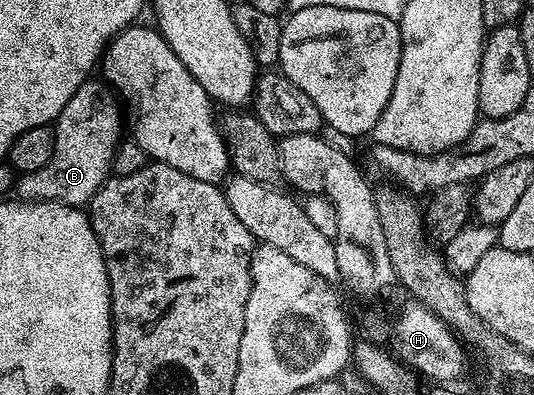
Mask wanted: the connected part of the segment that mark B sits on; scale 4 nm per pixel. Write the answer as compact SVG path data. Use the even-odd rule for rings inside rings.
M87 81L72 93L72 101L54 120L54 152L44 169L36 169L16 179L16 195L22 201L66 203L69 207L85 208L90 199L111 178L114 151L122 135L123 108L102 92L101 82Z

